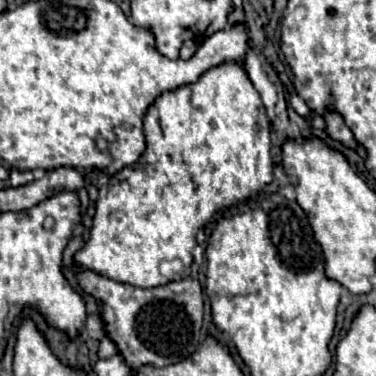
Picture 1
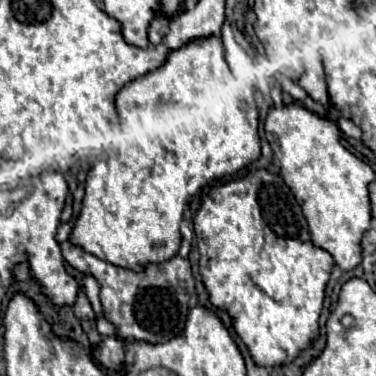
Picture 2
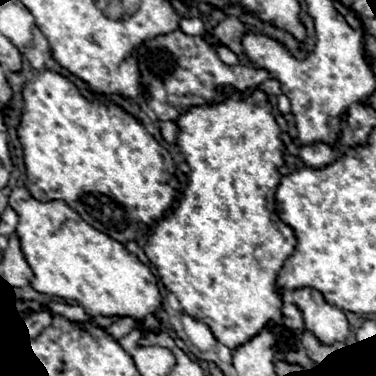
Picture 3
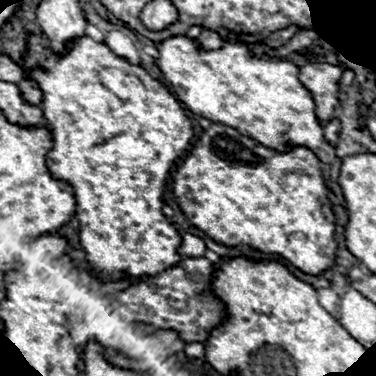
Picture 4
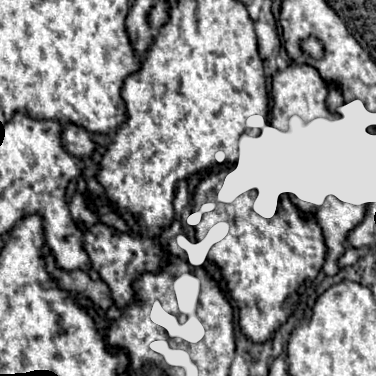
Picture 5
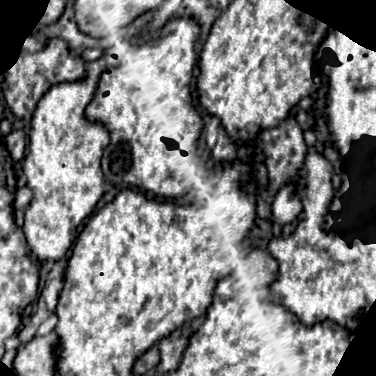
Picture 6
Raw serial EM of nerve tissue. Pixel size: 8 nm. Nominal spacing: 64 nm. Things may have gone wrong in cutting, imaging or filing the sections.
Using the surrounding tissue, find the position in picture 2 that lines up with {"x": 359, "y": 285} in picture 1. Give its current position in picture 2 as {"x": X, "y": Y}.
{"x": 349, "y": 260}

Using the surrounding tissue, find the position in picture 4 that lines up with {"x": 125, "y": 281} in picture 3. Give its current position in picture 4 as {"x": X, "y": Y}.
{"x": 207, "y": 91}

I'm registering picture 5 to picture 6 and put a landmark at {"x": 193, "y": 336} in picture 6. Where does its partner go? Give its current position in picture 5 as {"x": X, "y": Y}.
{"x": 124, "y": 56}

